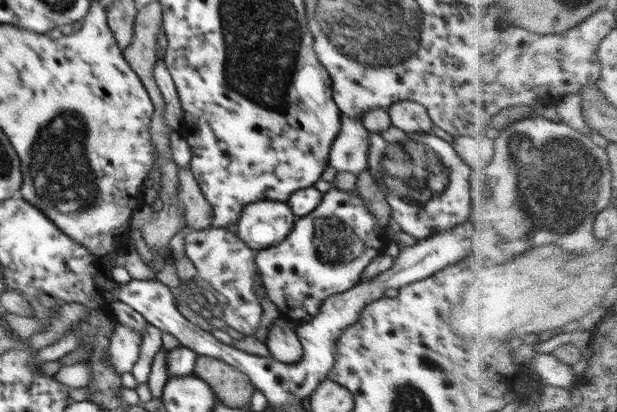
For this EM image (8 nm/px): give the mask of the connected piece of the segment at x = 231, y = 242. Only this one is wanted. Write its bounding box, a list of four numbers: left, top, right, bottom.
[185,227,263,337]

